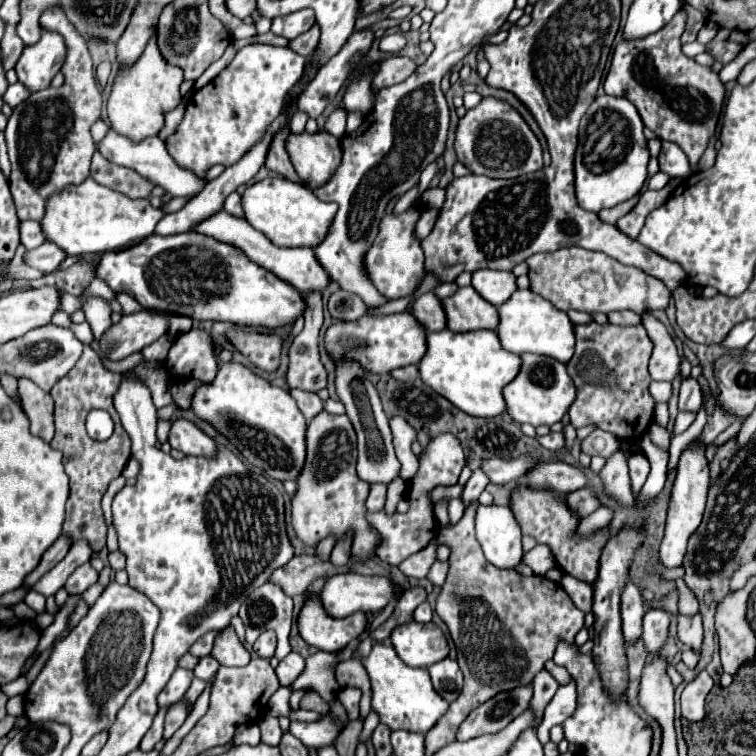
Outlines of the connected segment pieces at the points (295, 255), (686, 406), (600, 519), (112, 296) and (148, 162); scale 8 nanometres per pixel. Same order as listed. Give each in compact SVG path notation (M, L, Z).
M224 210L208 216L206 220L198 222L192 232L200 232L204 236L210 236L218 242L224 242L224 244L232 244L234 248L242 250L248 260L252 260L254 264L258 264L260 268L266 268L268 272L272 272L274 276L278 276L280 280L292 284L294 288L298 288L300 292L310 292L310 288L318 288L318 290L324 290L328 286L328 276L326 276L326 270L322 270L322 266L318 264L314 252L310 248L280 248L280 246L274 246L264 234L260 234L258 230L250 228L250 224L244 220L244 218L238 218L238 216L232 216Z
M686 378L682 380L682 388L680 388L680 398L678 398L678 410L688 410L698 414L702 404L702 392L700 392L700 384L694 378Z
M602 506L602 508L598 508L594 514L586 516L586 518L580 522L578 534L582 534L582 532L590 532L590 530L600 528L600 526L608 526L612 518L614 518L614 510L608 508L608 506Z
M102 278L92 280L92 284L88 286L88 290L90 290L90 296L102 296L106 300L116 300L116 292Z
M108 128L106 136L98 142L98 152L110 160L112 164L118 164L118 166L126 166L126 168L134 168L138 174L146 176L148 180L152 180L156 186L162 186L168 194L172 196L194 196L198 194L206 180L200 180L198 176L194 176L190 170L184 170L180 168L174 160L170 160L170 154L166 152L166 146L164 142L158 138L158 136L150 136L150 138L144 138L140 142L134 142L122 134L118 134L114 128Z

